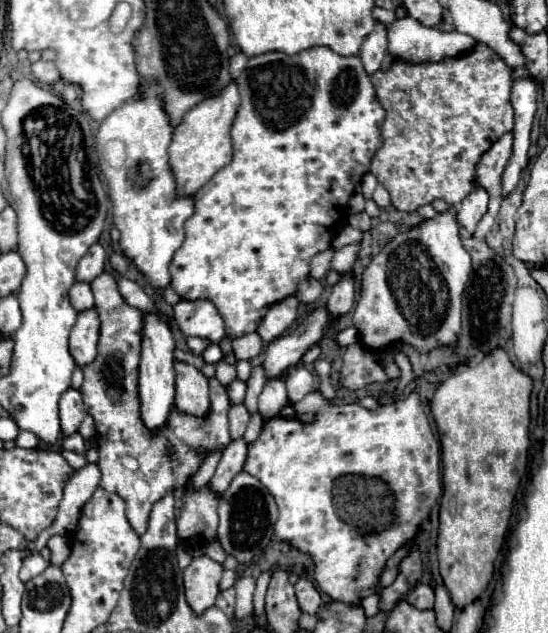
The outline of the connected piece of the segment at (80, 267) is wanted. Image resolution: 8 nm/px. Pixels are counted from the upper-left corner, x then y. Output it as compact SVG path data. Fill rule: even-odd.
M93 244L77 264L77 280L91 282L99 274L103 274L103 270L105 270L105 250L101 248L101 244Z

